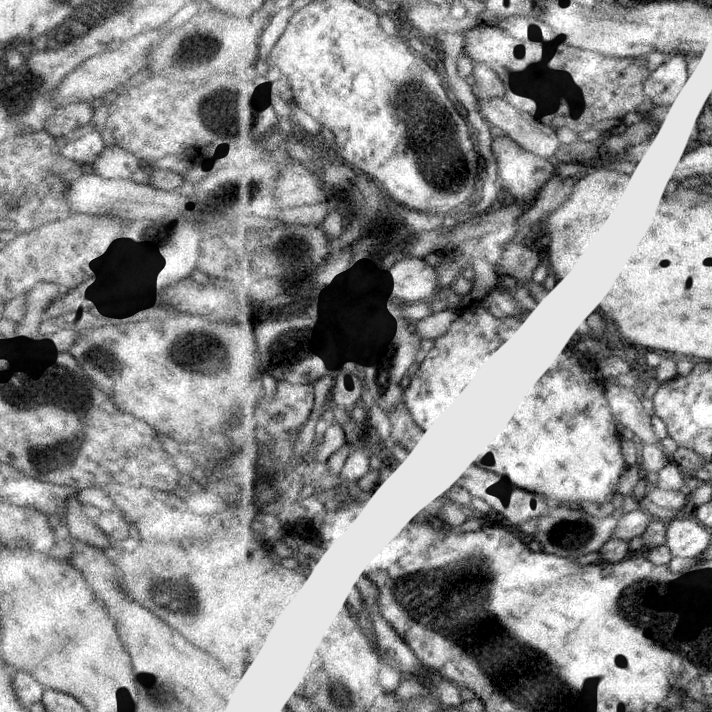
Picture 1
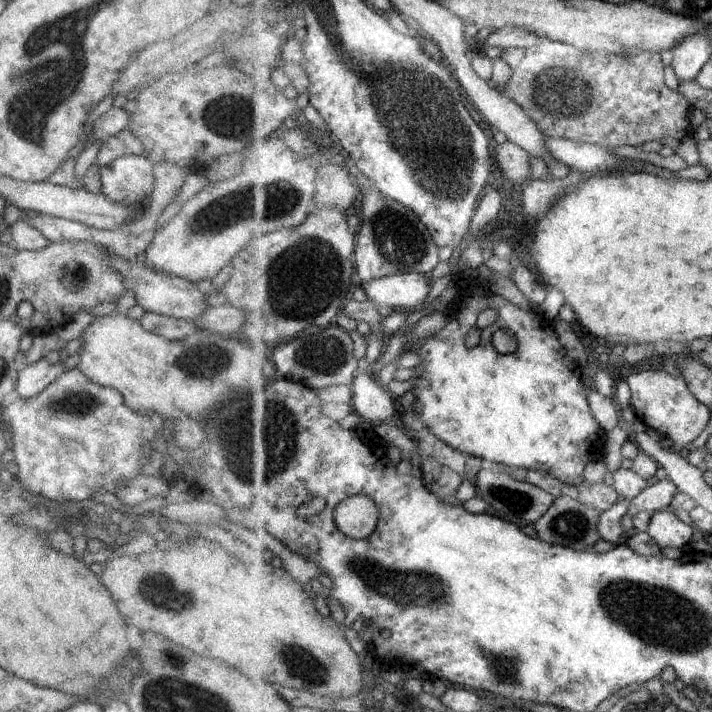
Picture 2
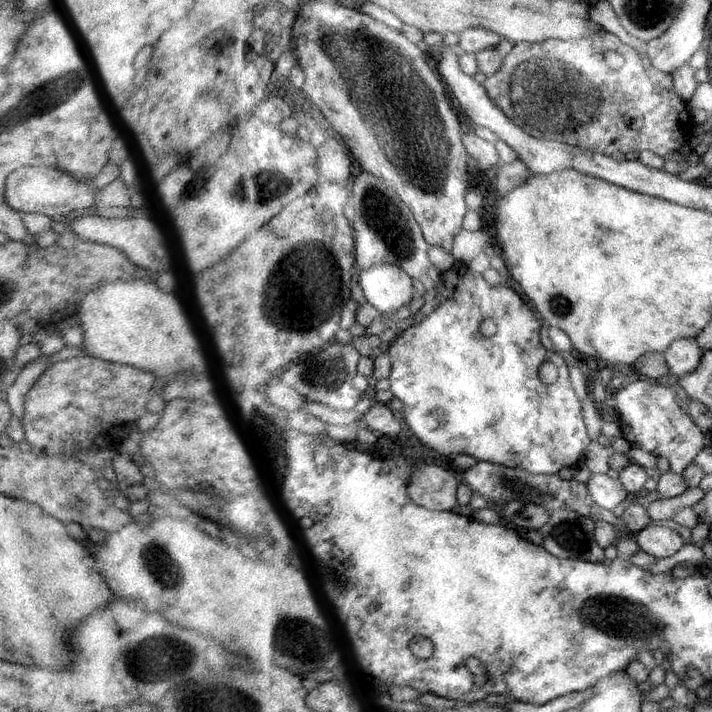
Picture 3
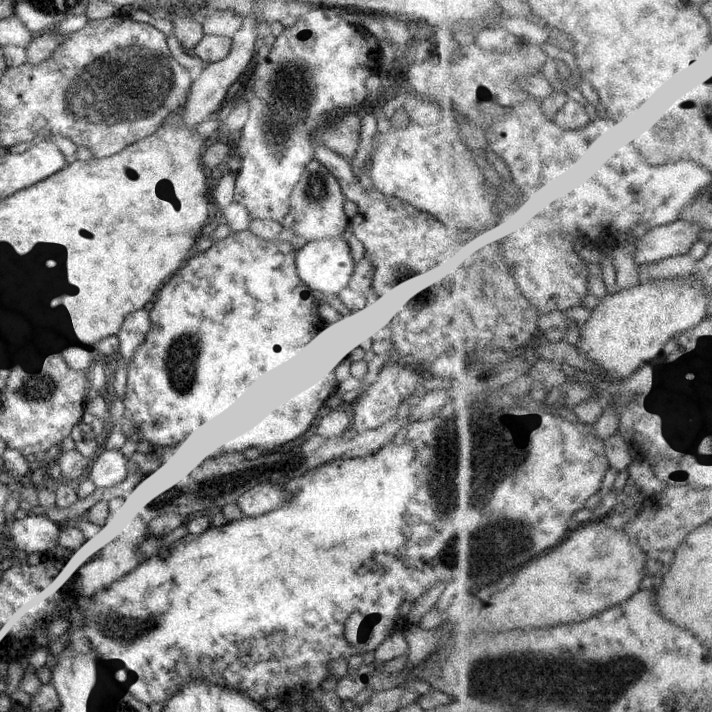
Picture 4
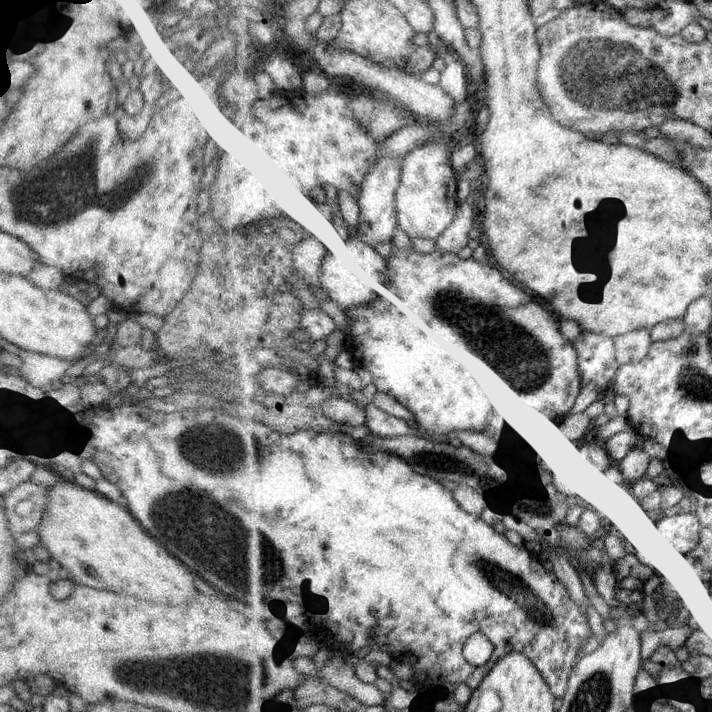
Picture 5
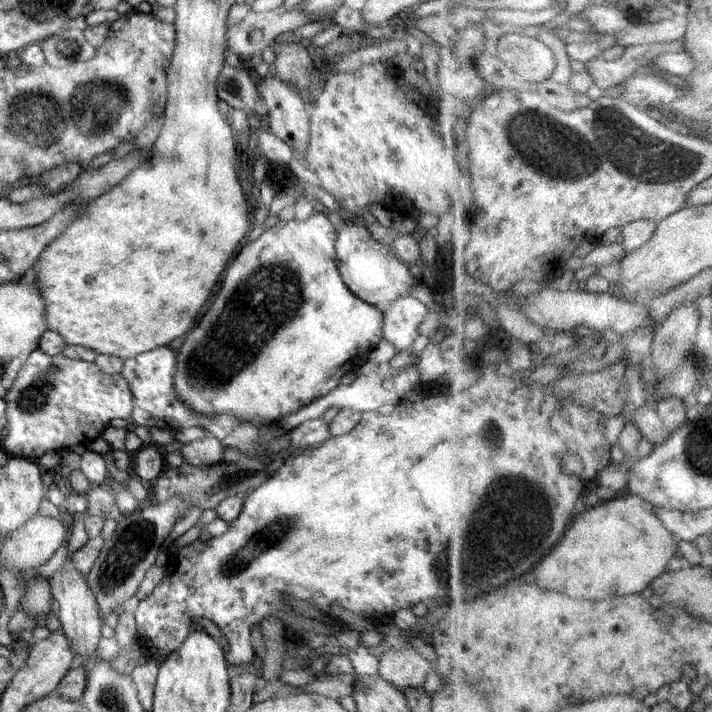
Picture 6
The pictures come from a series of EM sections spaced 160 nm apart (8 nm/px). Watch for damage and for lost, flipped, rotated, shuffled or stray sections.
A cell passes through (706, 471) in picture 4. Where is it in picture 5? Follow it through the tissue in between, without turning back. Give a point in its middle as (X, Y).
(1, 481)

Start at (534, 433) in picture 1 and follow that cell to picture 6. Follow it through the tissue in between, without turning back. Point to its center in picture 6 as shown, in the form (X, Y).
(281, 331)

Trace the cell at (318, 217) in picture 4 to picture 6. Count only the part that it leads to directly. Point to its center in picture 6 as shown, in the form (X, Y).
(288, 118)

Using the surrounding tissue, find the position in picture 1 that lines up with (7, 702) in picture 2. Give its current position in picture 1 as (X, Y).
(3, 699)

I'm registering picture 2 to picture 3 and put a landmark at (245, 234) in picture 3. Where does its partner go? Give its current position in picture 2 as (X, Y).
(251, 235)

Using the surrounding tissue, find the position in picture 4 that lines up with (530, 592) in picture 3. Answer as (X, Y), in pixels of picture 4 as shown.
(168, 594)

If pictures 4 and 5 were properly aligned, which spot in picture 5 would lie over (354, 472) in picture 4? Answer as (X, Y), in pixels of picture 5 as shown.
(366, 471)

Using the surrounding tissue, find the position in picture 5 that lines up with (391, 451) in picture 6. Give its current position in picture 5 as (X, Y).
(318, 460)

